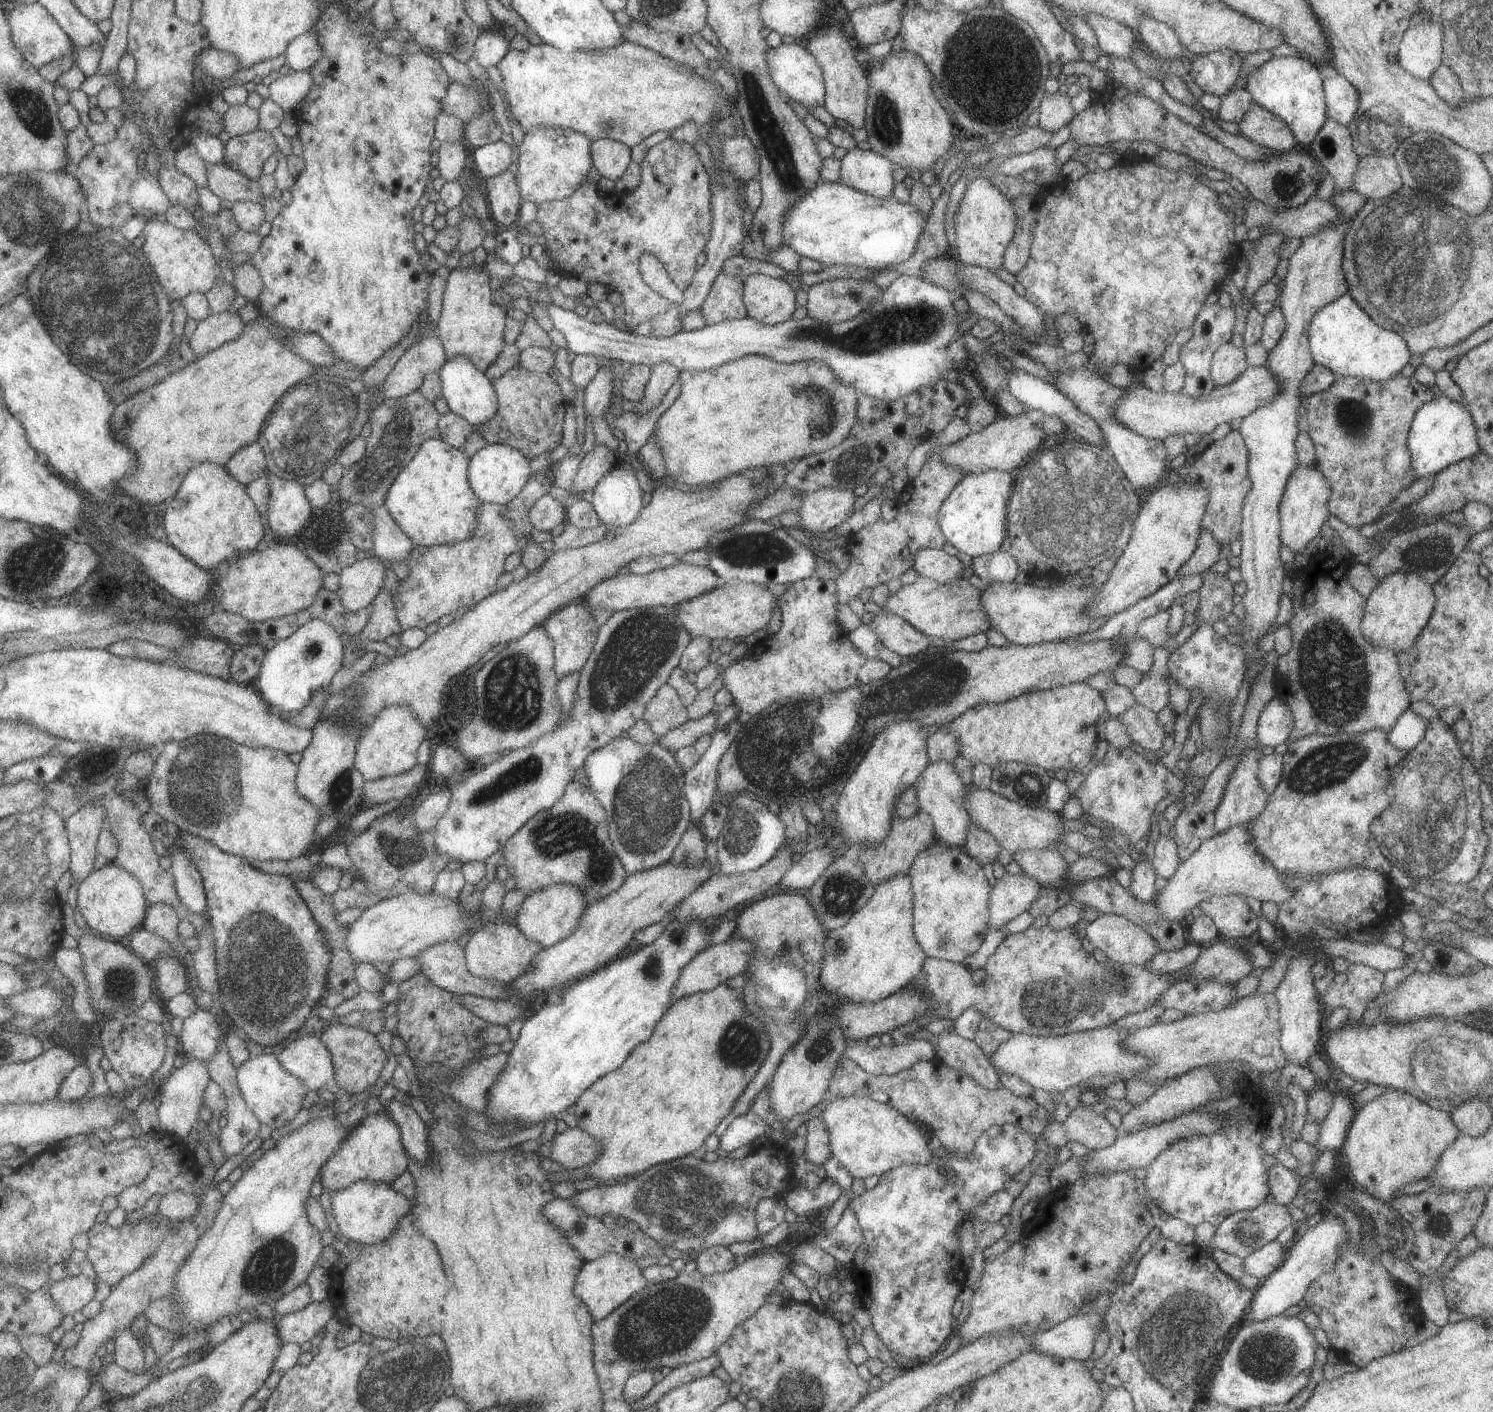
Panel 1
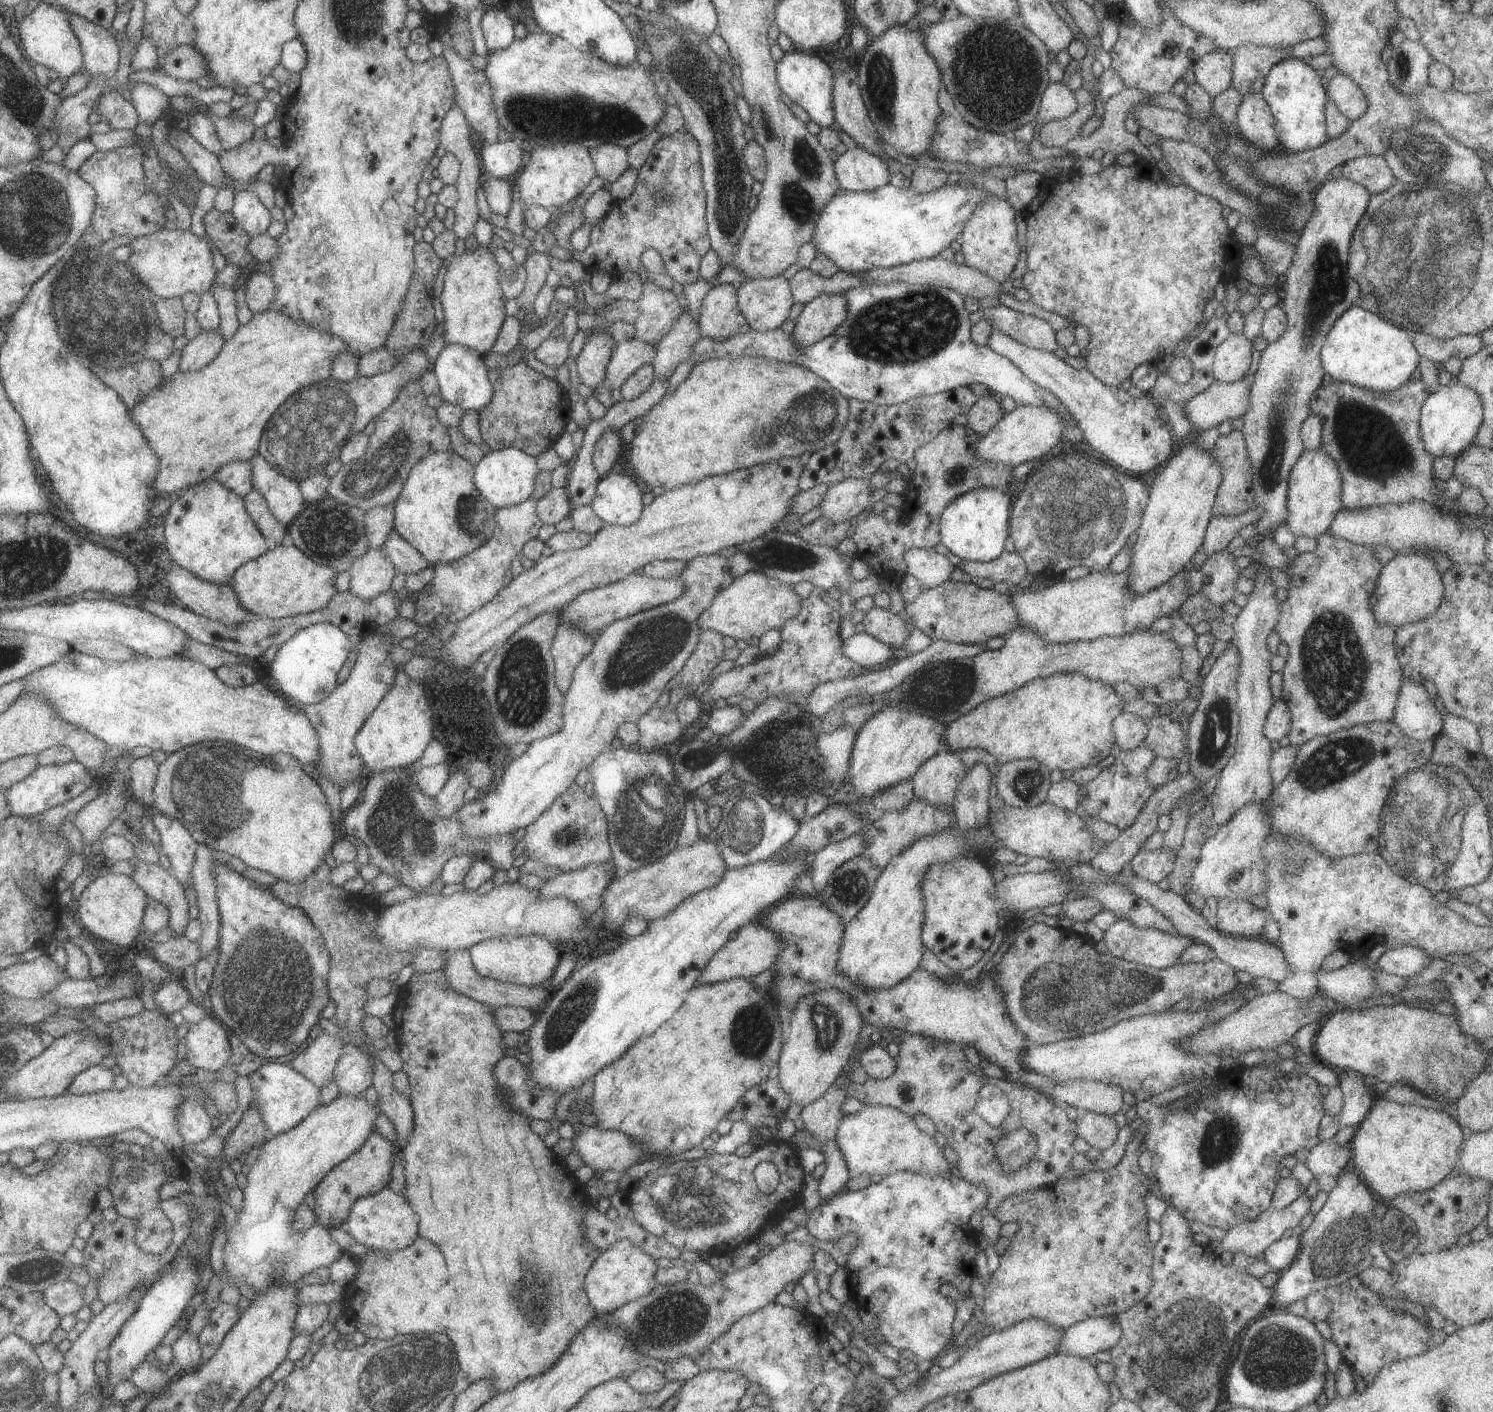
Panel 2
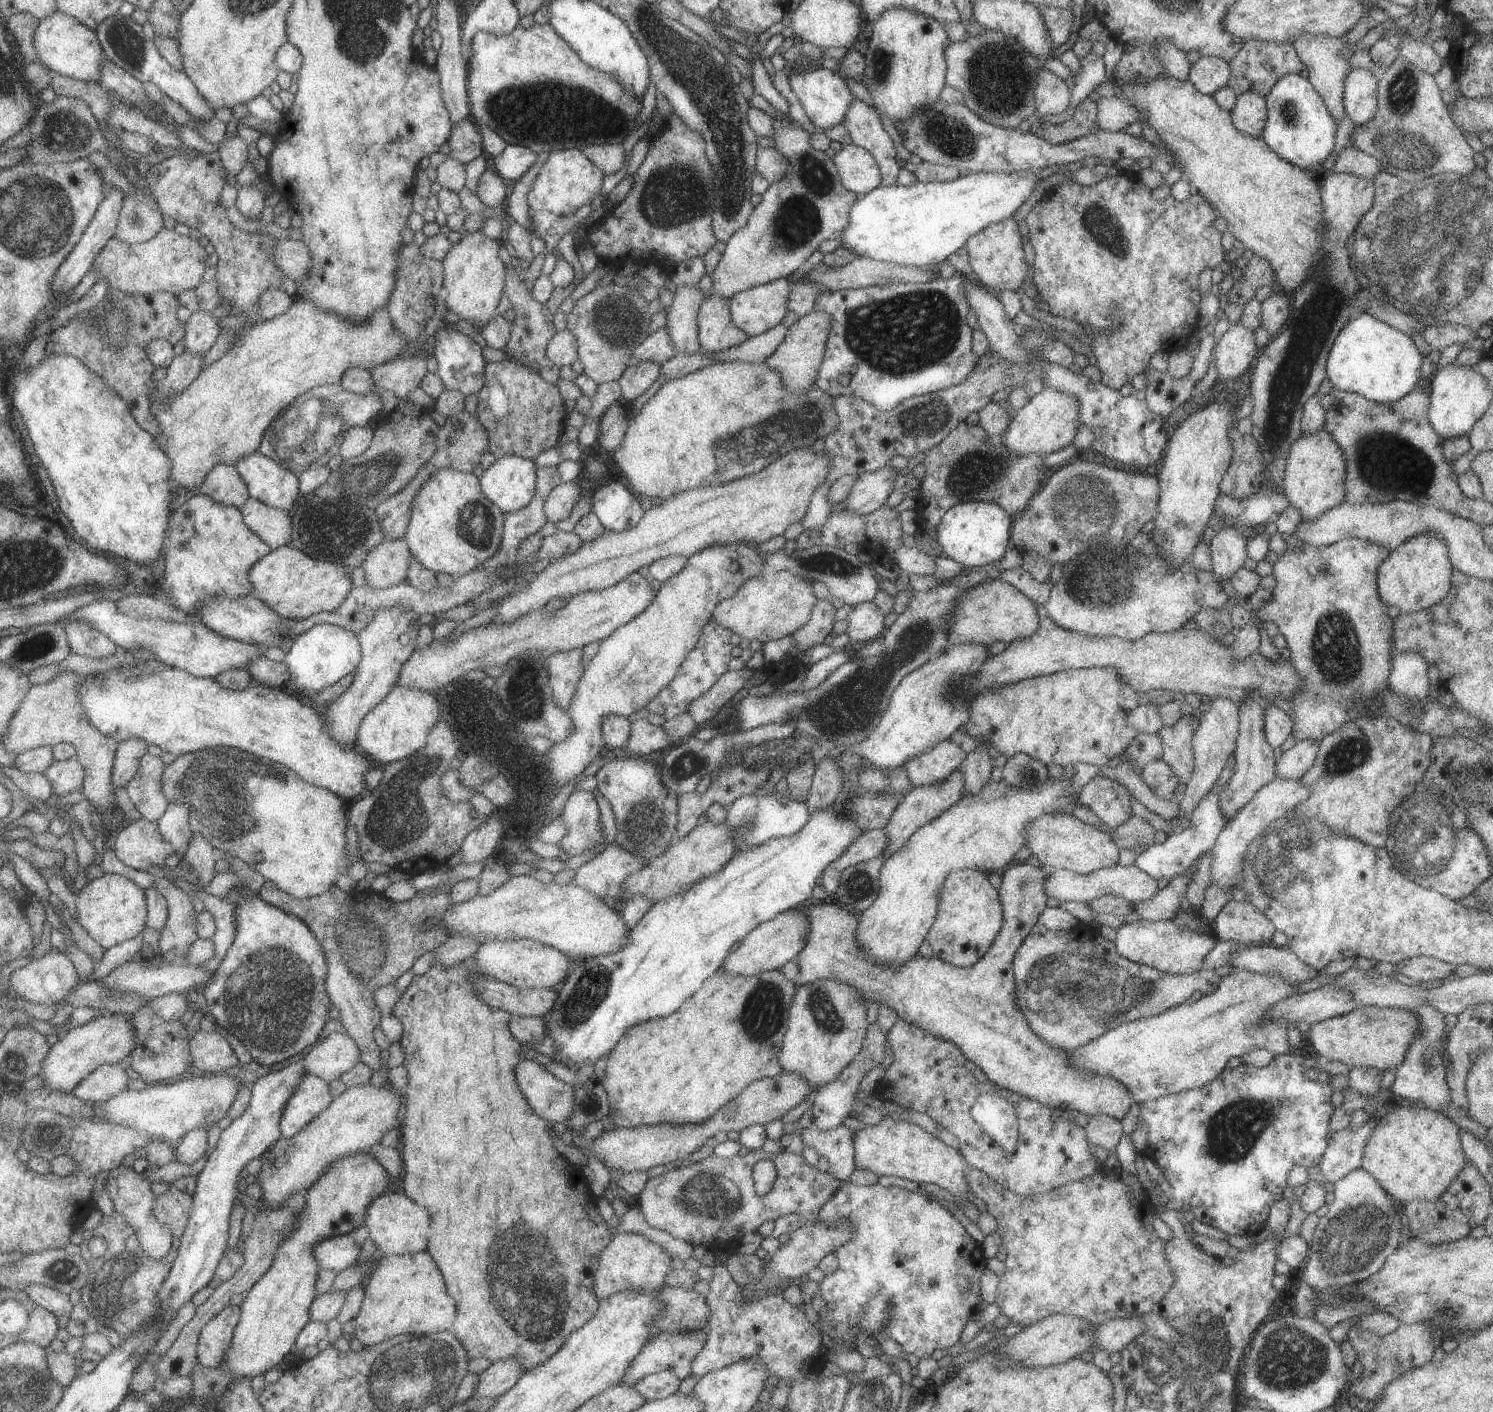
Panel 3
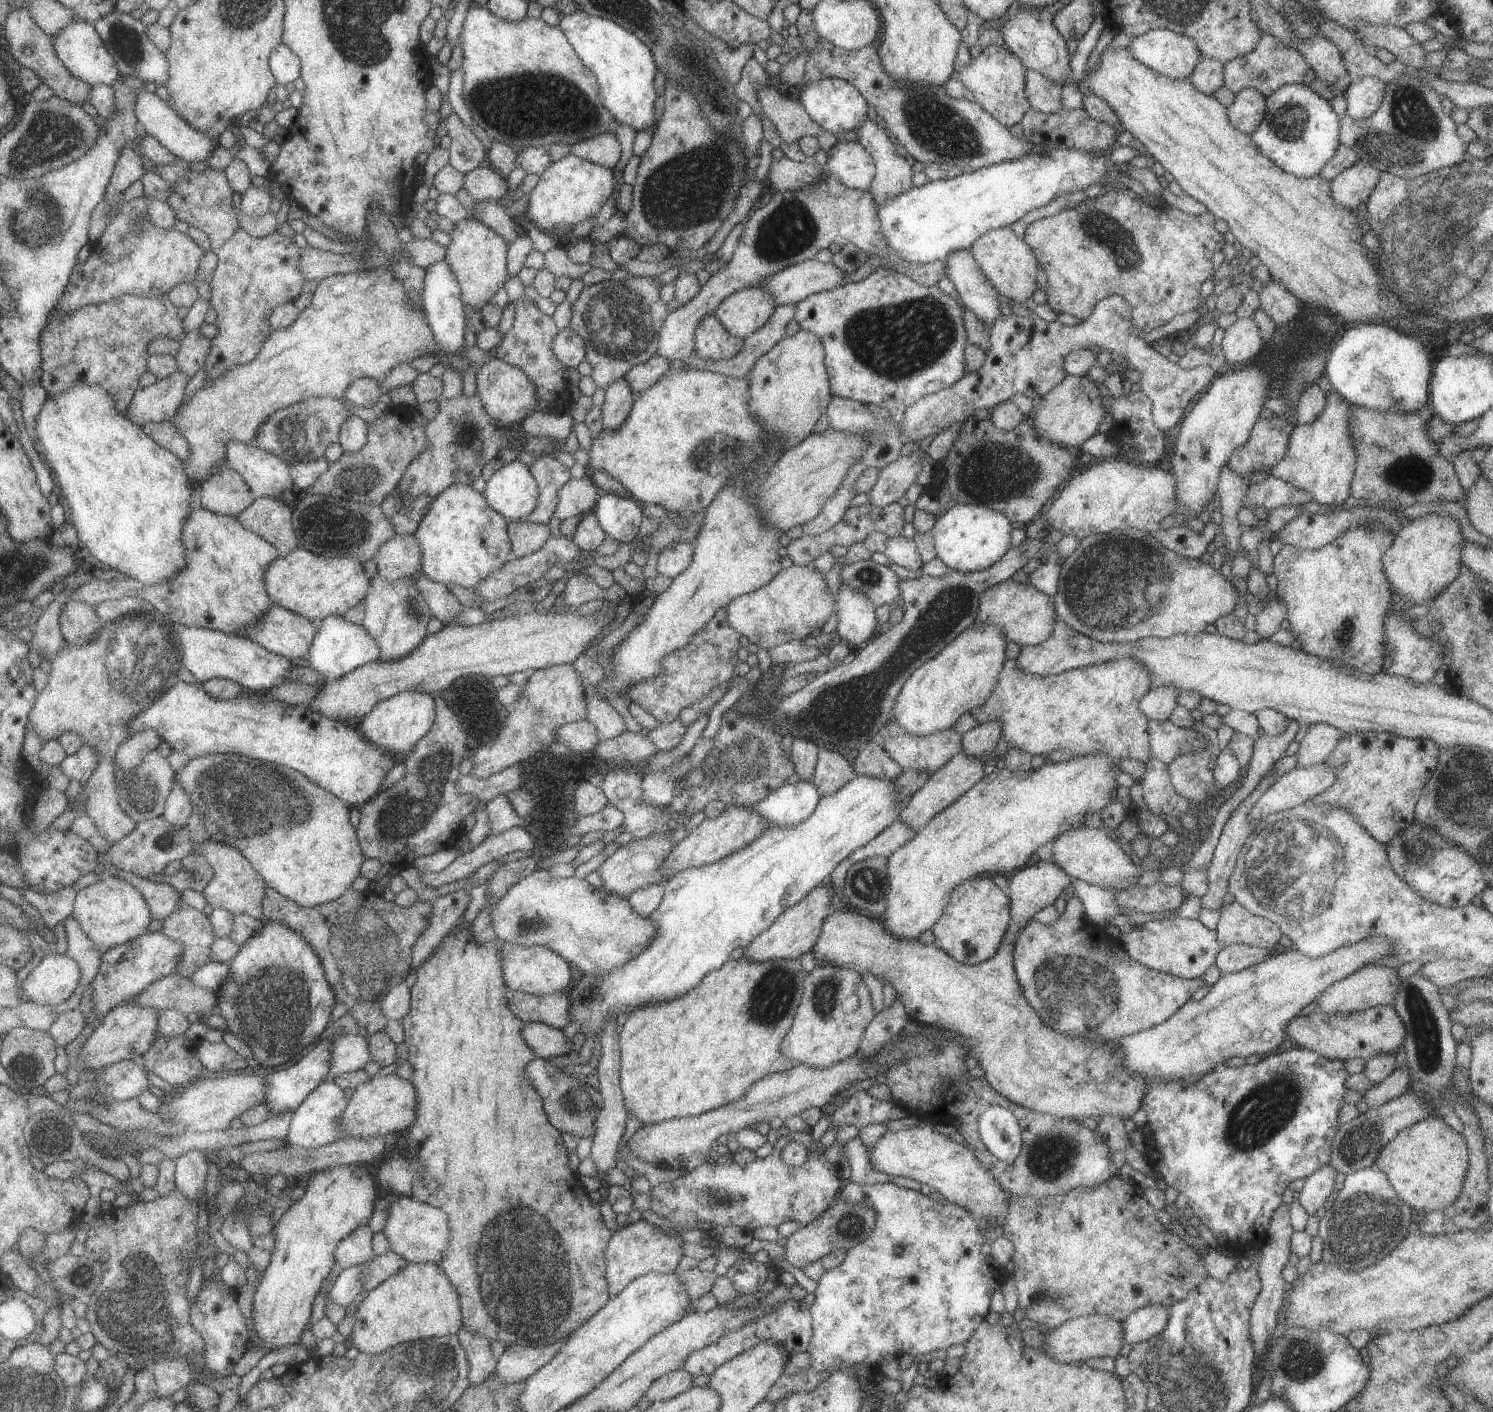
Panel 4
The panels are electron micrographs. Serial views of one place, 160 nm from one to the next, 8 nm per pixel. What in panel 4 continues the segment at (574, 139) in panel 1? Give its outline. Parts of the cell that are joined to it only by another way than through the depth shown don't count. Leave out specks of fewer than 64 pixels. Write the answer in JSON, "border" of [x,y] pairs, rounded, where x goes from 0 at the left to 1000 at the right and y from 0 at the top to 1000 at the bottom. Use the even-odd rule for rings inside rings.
{"border":[[[381,108],[378,112],[372,115],[370,115],[364,123],[362,124],[360,131],[355,137],[355,143],[352,152],[357,157],[359,157],[359,160],[363,164],[369,164],[371,160],[376,160],[379,159],[380,160],[384,161],[388,157],[394,156],[394,154],[401,154],[403,146],[406,144],[406,142],[411,137],[412,133],[412,127],[411,120],[400,115],[395,115],[391,112],[388,112],[384,109]]]}

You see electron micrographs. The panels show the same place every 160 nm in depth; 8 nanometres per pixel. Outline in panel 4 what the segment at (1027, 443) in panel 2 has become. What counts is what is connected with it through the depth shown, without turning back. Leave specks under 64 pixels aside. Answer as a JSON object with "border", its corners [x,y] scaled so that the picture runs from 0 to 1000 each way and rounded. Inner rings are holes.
{"border":[[[714,266],[712,271],[698,282],[689,295],[695,309],[721,319],[728,311],[735,307],[735,302],[741,293],[739,286],[737,285],[736,275],[730,268],[729,266]]]}

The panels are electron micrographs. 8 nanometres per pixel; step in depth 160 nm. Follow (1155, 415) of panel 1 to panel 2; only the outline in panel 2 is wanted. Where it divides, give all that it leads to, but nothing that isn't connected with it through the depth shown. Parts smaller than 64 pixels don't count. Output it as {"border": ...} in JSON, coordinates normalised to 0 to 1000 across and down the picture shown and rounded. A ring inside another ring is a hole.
{"border":[[[840,266],[821,272],[814,269],[806,278],[794,285],[794,295],[798,303],[806,306],[820,297],[831,295],[837,290]]]}

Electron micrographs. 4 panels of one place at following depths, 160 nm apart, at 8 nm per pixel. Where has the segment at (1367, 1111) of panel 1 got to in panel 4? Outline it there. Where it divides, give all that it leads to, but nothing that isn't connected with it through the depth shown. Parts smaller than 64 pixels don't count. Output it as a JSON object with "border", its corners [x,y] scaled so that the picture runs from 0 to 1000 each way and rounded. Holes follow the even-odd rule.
{"border":[[[958,790],[944,799],[940,799],[930,809],[920,825],[926,829],[936,848],[951,859],[973,854],[981,840],[984,827],[984,814],[979,803],[974,802],[967,793]]]}

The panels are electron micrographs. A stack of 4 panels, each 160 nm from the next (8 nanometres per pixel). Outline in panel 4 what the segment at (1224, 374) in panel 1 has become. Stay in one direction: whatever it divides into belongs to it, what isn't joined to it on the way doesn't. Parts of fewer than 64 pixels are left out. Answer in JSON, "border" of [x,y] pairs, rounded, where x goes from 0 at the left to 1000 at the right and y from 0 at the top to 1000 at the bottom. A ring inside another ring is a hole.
{"border":[[[829,226],[821,234],[818,241],[818,248],[825,261],[839,256],[844,251],[845,245],[845,237],[843,229],[837,226]]]}

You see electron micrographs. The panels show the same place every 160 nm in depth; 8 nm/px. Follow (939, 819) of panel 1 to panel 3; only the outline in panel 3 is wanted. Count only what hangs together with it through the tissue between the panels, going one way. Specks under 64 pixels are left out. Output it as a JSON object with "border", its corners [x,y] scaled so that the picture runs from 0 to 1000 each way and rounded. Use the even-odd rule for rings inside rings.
{"border":[[[634,523],[608,538],[605,543],[608,545],[612,557],[624,556],[635,552],[642,545],[647,535],[646,531],[638,523]]]}

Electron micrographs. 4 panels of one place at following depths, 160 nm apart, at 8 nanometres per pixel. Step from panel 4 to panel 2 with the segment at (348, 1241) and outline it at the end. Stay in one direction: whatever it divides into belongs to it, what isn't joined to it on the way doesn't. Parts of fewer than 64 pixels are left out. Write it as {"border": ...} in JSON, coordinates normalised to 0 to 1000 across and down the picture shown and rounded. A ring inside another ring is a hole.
{"border":[[[228,774],[224,779],[220,782],[213,783],[204,792],[200,797],[193,800],[192,802],[184,804],[183,807],[178,809],[172,817],[170,825],[167,826],[166,831],[166,840],[163,844],[163,854],[159,858],[159,865],[155,868],[154,877],[151,881],[150,893],[151,901],[148,904],[151,907],[157,907],[159,911],[160,907],[165,907],[172,916],[176,916],[184,910],[194,909],[198,911],[202,908],[204,902],[214,897],[221,897],[222,894],[228,892],[230,884],[226,880],[222,878],[221,873],[214,866],[209,868],[206,871],[200,872],[196,869],[198,856],[200,853],[204,852],[204,848],[209,844],[228,823],[240,815],[246,807],[247,803],[252,800],[252,790],[255,788],[254,783],[249,783],[244,778],[244,775],[237,776]]]}

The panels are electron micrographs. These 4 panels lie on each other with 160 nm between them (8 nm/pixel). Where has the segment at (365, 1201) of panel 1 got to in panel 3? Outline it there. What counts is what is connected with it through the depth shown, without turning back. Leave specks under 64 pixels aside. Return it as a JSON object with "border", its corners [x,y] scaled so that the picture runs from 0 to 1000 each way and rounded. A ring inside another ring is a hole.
{"border":[[[259,844],[246,853],[244,868],[246,869],[247,876],[251,880],[253,887],[257,889],[276,888],[287,884],[286,874],[289,870],[289,860],[285,854],[277,851],[272,844]]]}

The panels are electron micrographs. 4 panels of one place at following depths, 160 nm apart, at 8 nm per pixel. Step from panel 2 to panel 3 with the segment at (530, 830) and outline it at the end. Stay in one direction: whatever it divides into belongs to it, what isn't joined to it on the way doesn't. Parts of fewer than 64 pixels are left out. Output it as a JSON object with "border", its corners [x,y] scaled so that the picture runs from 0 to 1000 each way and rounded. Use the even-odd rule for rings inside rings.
{"border":[[[385,559],[378,569],[375,579],[379,583],[380,591],[374,596],[378,608],[385,607],[399,598],[405,597],[402,572],[397,560]]]}

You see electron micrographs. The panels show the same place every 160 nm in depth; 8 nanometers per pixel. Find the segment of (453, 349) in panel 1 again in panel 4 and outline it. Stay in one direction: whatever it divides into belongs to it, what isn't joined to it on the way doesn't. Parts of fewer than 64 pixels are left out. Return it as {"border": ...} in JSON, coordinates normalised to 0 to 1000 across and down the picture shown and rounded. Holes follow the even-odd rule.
{"border":[[[315,154],[307,157],[305,160],[301,166],[303,171],[299,175],[298,186],[307,198],[312,221],[321,220],[324,217],[328,218],[328,211],[338,203],[340,197],[340,171],[327,160]]]}

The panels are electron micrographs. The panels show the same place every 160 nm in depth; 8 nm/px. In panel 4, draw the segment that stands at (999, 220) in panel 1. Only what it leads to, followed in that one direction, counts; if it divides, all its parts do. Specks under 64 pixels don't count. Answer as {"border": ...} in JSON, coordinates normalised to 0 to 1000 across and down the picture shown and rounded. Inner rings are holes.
{"border":[[[676,160],[660,164],[651,173],[650,177],[658,194],[664,200],[671,211],[681,212],[684,215],[687,215],[694,207],[694,195],[697,191],[695,184],[685,169],[681,167]]]}

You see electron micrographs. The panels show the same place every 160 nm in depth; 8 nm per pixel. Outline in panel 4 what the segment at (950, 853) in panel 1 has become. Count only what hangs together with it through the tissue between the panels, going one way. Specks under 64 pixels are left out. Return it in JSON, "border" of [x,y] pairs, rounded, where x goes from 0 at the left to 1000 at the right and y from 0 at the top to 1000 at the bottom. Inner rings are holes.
{"border":[[[654,620],[643,625],[638,633],[636,639],[624,656],[626,669],[639,680],[646,683],[654,683],[664,678],[676,653],[676,637],[674,631],[670,630],[664,620]]]}

